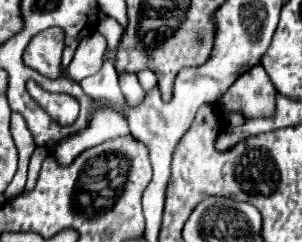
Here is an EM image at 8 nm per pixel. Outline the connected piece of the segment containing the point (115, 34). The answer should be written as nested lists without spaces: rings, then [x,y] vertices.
[[[104,16],[102,20],[100,20],[100,24],[98,24],[98,30],[104,34],[104,38],[108,40],[108,50],[116,50],[116,46],[118,46],[118,42],[120,42],[120,34],[124,32],[124,28],[114,20],[114,18],[110,18],[110,16]]]

